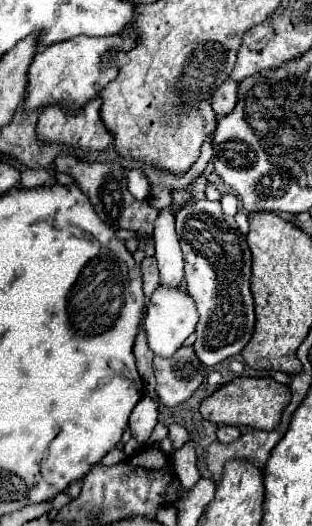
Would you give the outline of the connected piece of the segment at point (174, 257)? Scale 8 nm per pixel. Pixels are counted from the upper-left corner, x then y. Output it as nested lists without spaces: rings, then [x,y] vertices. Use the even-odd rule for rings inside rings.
[[[163,207],[155,221],[153,231],[155,259],[159,263],[161,283],[179,287],[183,281],[183,257],[175,233],[175,213],[171,207]]]

